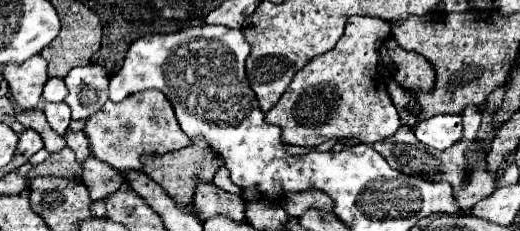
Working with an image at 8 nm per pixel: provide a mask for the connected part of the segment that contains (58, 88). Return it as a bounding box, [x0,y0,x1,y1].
[42,78,68,102]

